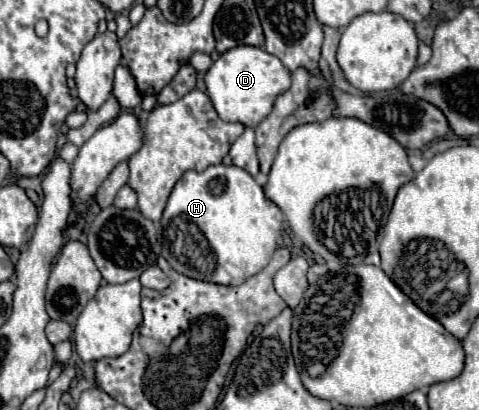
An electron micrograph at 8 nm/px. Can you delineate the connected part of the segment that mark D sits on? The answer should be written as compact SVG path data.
M239 45L219 55L219 59L205 73L207 95L211 97L219 117L223 121L237 121L245 127L255 127L273 109L273 101L279 93L291 85L289 69L271 53L253 45Z

